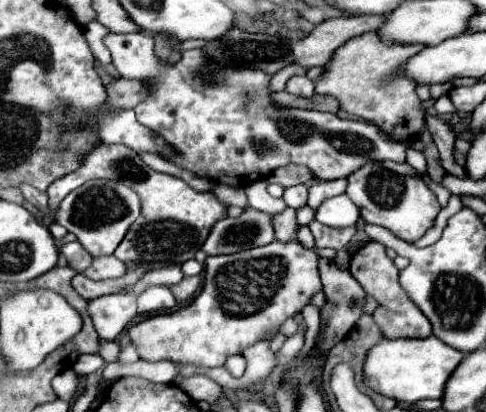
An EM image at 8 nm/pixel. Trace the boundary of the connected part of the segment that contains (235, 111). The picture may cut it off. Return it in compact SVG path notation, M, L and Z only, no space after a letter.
M109 33L105 35L107 49L111 51L113 65L121 77L143 79L151 83L151 95L135 107L137 119L141 125L159 133L173 149L175 159L171 163L193 171L199 177L207 177L217 183L243 187L261 177L269 177L275 169L285 165L305 165L313 177L321 181L333 181L349 177L359 167L371 161L405 161L407 147L403 143L383 139L381 131L365 121L339 119L333 113L305 111L305 109L287 109L269 101L269 75L259 69L231 69L219 67L203 57L199 49L185 51L181 61L175 65L161 63L153 55L153 37L147 33Z

